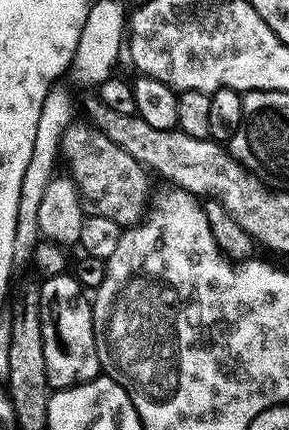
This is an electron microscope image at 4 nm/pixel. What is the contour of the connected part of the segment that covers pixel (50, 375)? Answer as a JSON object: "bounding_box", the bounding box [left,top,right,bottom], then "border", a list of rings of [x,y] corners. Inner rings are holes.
{"bounding_box":[39,273,99,389],"border":[[[64,273],[52,275],[42,280],[39,288],[41,293],[41,341],[45,341],[45,369],[47,370],[47,385],[52,389],[74,387],[76,383],[89,383],[99,378],[99,354],[95,340],[95,325],[91,312],[92,300],[85,296],[85,288],[75,279],[74,274]]]}

